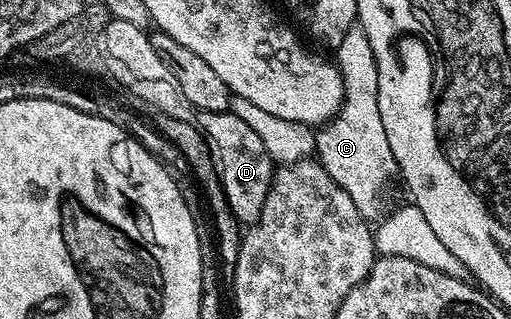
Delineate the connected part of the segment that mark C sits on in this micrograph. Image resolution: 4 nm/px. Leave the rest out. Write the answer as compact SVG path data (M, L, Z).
M358 25L345 33L333 55L343 82L343 103L334 119L322 124L316 134L314 154L325 173L329 173L329 177L333 177L333 181L353 197L357 213L368 221L375 221L385 211L379 194L390 185L391 178L396 178L399 169L393 149L389 149L389 137L385 137L381 109L377 109L377 57L373 57L373 45L369 45L369 37L365 37Z

